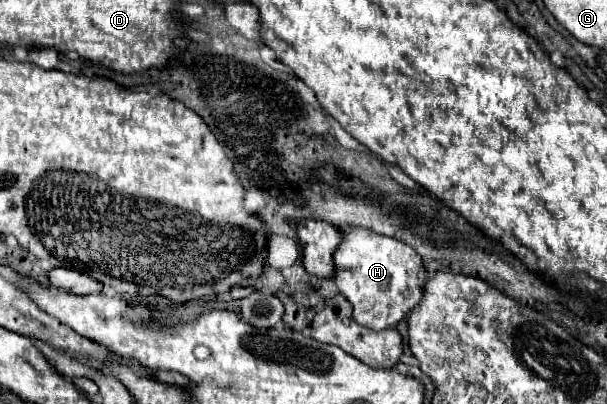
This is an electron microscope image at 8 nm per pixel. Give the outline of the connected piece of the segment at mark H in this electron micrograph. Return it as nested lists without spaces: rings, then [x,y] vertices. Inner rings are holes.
[[[353,227],[343,231],[343,243],[335,251],[337,275],[333,277],[339,293],[353,305],[353,317],[359,325],[381,331],[397,327],[397,323],[423,299],[427,271],[421,257],[407,243],[375,233],[371,229]]]

